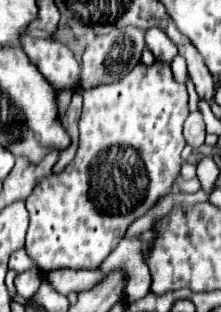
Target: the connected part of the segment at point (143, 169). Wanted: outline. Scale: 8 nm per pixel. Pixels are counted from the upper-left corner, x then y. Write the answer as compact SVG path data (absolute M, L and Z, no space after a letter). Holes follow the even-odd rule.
M139 63L127 77L123 77L121 81L115 81L115 83L107 83L107 85L97 85L97 87L91 87L83 93L83 113L81 113L81 119L79 119L79 149L77 149L77 155L75 159L59 173L59 175L49 175L45 177L37 187L35 191L31 193L31 197L27 199L27 209L29 209L29 217L31 217L31 225L29 225L29 231L27 231L27 243L25 243L25 249L29 253L29 257L39 265L41 271L53 271L53 269L63 269L63 267L69 267L69 269L97 269L103 259L117 247L117 243L123 239L129 223L137 217L141 217L145 211L149 211L159 197L167 195L171 189L173 189L173 181L179 173L179 169L173 169L177 167L177 159L179 159L179 153L183 151L185 147L185 139L183 139L183 123L189 115L189 109L187 109L187 89L185 85L177 83L173 79L173 73L171 73L171 67L165 65L165 63L153 63L153 65L143 65ZM165 175L165 183L161 183L159 179Z

